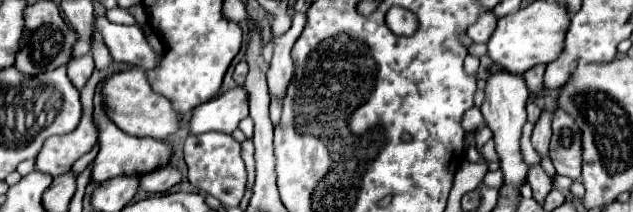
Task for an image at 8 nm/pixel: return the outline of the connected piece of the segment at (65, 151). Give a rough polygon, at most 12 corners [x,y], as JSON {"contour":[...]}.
{"contour":[[119,69],[95,71],[81,91],[83,117],[75,131],[49,137],[35,169],[67,173],[97,141],[91,121],[95,85]]}

